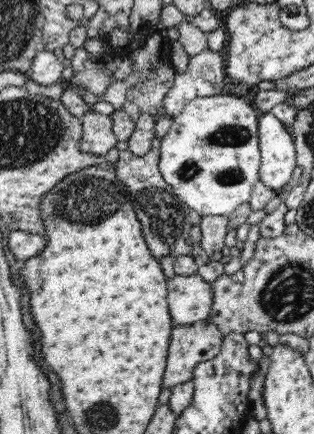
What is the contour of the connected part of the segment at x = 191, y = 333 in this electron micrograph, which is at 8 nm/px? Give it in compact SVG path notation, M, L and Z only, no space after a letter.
M209 319L192 325L174 325L166 356L166 369L161 387L174 387L190 381L193 369L220 353L223 335Z

